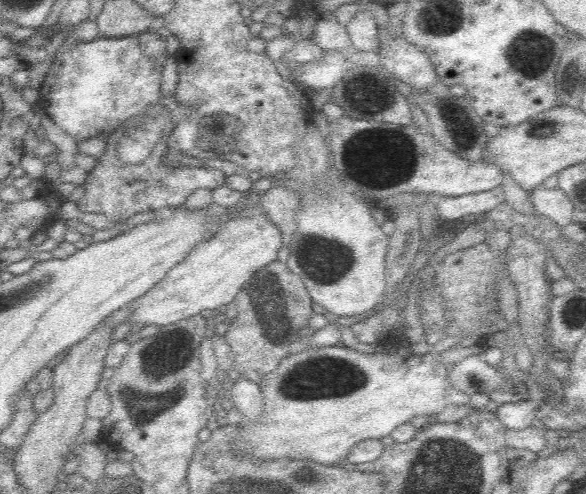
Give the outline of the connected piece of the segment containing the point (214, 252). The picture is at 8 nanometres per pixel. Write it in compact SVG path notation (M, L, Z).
M264 212L259 215L238 213L236 219L218 223L220 229L210 241L202 241L178 265L174 265L164 279L132 303L130 323L170 325L201 313L215 313L236 300L244 284L259 269L276 261L276 253L283 243L279 227Z

